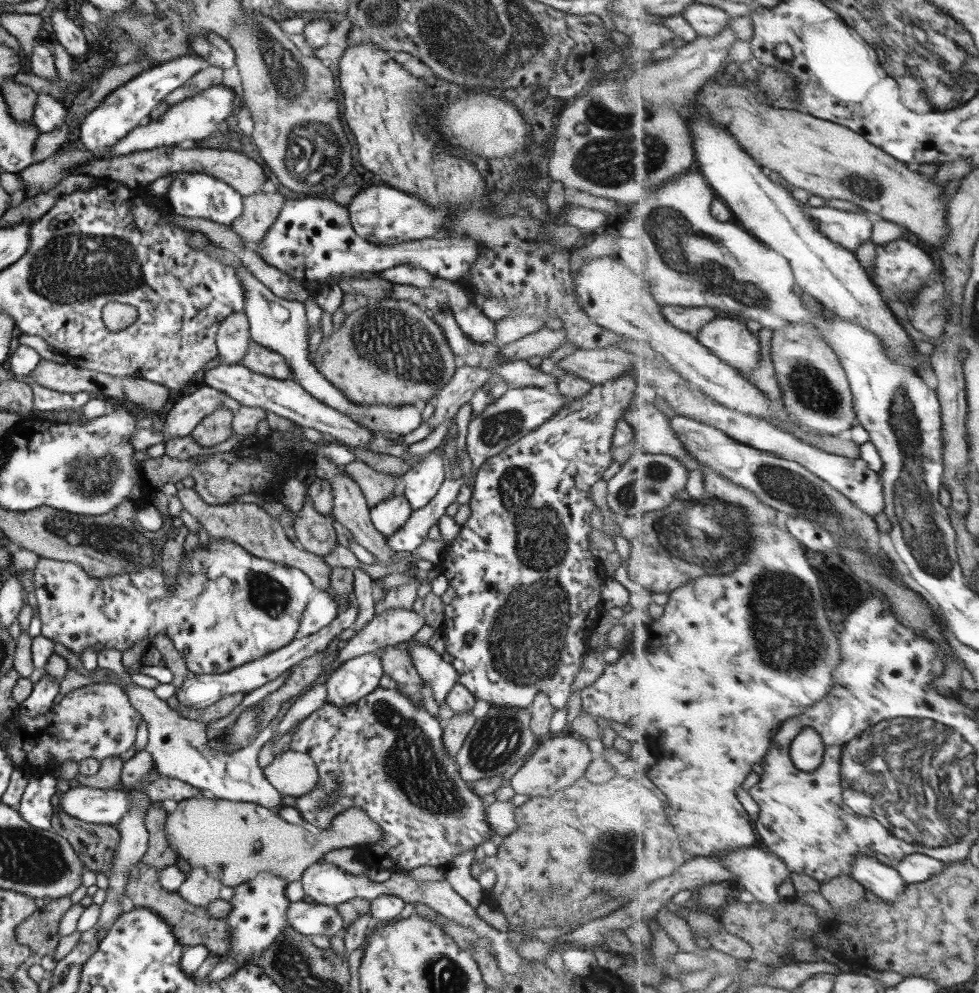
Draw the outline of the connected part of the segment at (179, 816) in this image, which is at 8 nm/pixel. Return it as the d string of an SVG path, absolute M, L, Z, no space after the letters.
M210 795L172 803L163 822L167 845L190 868L203 867L221 885L235 888L255 875L268 872L285 884L299 881L305 868L320 862L322 855L337 848L355 849L379 842L383 831L358 808L348 808L331 821L325 831L304 830L287 824L271 809L250 802L231 802Z

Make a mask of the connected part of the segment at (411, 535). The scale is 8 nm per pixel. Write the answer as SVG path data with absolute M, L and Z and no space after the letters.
M459 474L457 479L445 480L425 506L411 511L403 526L386 537L385 545L391 552L411 552L426 539L427 530L436 524L438 518L444 515L447 505L455 500L467 475Z

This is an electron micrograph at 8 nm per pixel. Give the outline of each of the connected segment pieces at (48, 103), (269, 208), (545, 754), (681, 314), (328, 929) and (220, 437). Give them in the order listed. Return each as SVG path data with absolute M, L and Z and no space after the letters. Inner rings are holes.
M43 92L36 93L32 110L32 122L39 133L57 130L61 121L65 121L66 104L58 102Z
M257 192L242 196L242 209L239 216L230 224L230 228L241 240L254 243L265 234L282 207L283 195Z
M568 734L549 735L541 743L536 744L527 755L526 761L510 777L507 784L515 791L515 794L546 797L567 788L575 780L581 778L593 756L585 743Z
M665 305L662 313L671 324L691 334L698 334L708 322L717 318L717 312L711 307Z
M307 899L299 902L291 902L291 904L287 905L285 916L288 926L308 938L312 934L323 934L329 940L329 936L340 934L344 924L341 915L335 910L335 906L318 904Z
M221 408L213 410L211 414L199 420L199 423L192 428L191 438L195 444L203 448L215 446L215 444L227 440L232 434L231 422L233 422L231 411Z

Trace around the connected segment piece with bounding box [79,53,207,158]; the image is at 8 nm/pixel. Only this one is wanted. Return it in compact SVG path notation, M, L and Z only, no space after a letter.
M188 53L169 62L155 64L149 69L119 85L107 94L98 104L91 105L79 124L79 140L96 158L105 158L107 148L117 144L132 128L143 124L148 114L160 100L187 82L197 71L207 65L198 54Z

